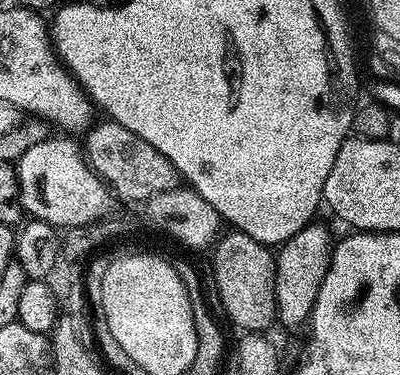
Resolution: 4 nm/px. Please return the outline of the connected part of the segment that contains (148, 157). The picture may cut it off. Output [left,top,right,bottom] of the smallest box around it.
[85,121,180,203]

